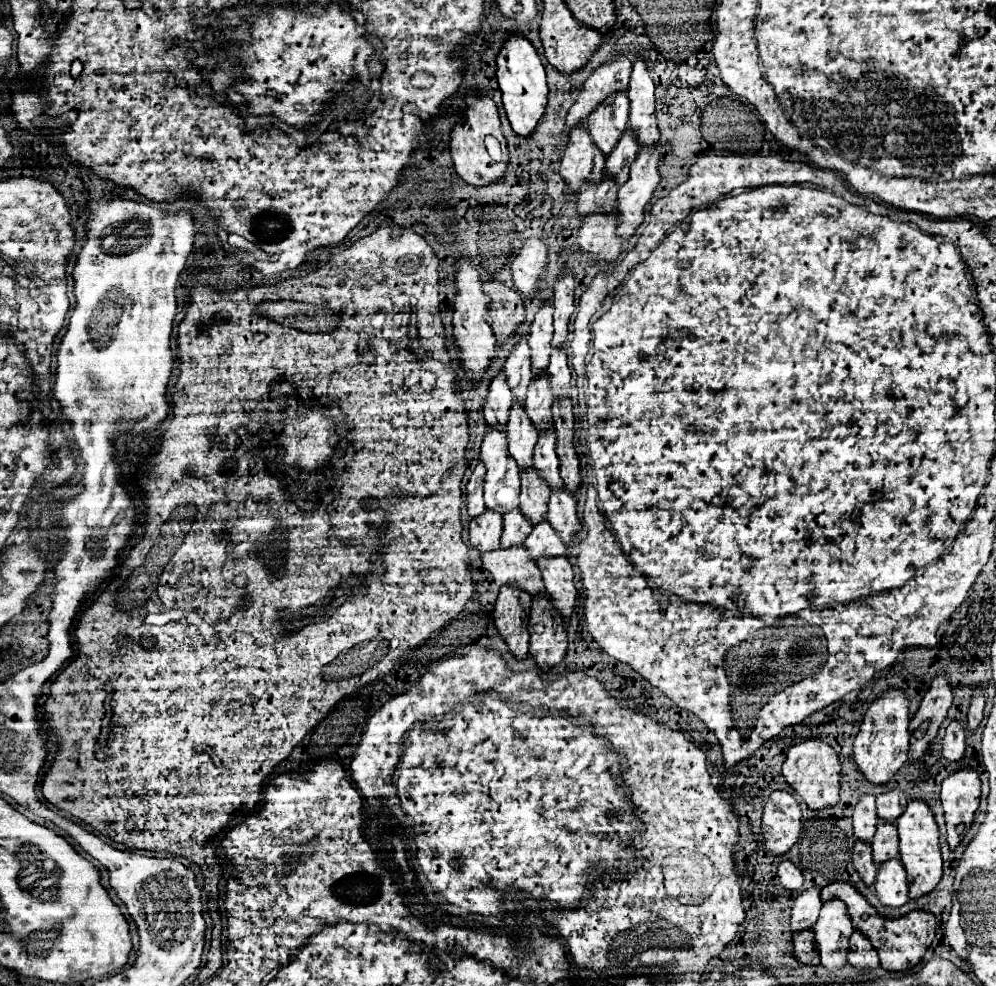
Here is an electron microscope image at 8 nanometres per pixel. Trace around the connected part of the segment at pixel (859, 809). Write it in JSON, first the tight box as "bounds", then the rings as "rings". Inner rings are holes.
{"bounds":[854,795,878,843],"rings":[[[864,795],[854,807],[854,835],[864,843],[872,843],[878,817],[876,817],[876,799],[874,795]]]}

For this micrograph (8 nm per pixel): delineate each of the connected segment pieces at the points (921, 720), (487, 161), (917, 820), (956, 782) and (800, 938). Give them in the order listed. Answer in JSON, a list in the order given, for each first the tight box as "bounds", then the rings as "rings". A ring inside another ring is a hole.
[{"bounds":[906,673,952,763],"rings":[[[944,673],[934,677],[932,687],[922,699],[920,709],[916,711],[914,719],[910,721],[910,747],[908,747],[908,761],[906,763],[916,763],[922,759],[934,741],[942,721],[946,719],[946,713],[952,705],[952,687],[948,685],[948,679]]]},{"bounds":[450,91,508,187],"rings":[[[476,91],[476,93],[468,93],[466,95],[466,101],[468,101],[468,109],[466,109],[466,117],[454,127],[452,131],[452,141],[450,141],[450,153],[452,153],[452,159],[454,159],[454,167],[456,167],[456,173],[472,187],[482,187],[482,185],[492,185],[492,183],[500,183],[506,175],[506,167],[508,167],[508,149],[506,139],[502,135],[502,129],[500,129],[500,119],[498,119],[498,109],[494,105],[494,101],[482,93],[482,91]],[[492,135],[496,138],[500,144],[502,157],[501,161],[494,161],[490,157],[486,147],[484,147],[484,139]]]},{"bounds":[898,801,942,899],"rings":[[[910,801],[906,811],[898,817],[898,833],[900,833],[900,859],[908,873],[908,897],[918,899],[936,889],[942,877],[942,857],[938,845],[938,825],[930,807],[924,801]]]},{"bounds":[940,767,980,851],"rings":[[[964,767],[948,775],[942,783],[940,801],[942,801],[944,817],[946,817],[948,847],[954,851],[960,845],[964,833],[974,823],[974,813],[980,807],[978,773],[970,767]]]},{"bounds":[794,931,820,965],"rings":[[[802,931],[800,935],[794,935],[794,957],[802,965],[820,965],[812,931]]]}]

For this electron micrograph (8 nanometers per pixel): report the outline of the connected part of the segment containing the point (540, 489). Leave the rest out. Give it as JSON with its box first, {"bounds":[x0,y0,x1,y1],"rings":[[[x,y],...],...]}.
{"bounds":[518,469,550,525],"rings":[[[534,469],[524,471],[524,475],[520,475],[520,479],[522,479],[522,493],[520,493],[518,509],[532,525],[538,525],[540,521],[546,519],[550,489],[544,485],[544,481],[540,479],[540,475]]]}

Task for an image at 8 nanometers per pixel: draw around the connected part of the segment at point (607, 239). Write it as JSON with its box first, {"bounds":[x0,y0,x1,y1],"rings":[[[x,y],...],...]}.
{"bounds":[578,213,620,263],"rings":[[[616,213],[590,215],[578,231],[578,251],[592,257],[592,261],[614,263],[620,255],[620,237],[616,237]]]}

